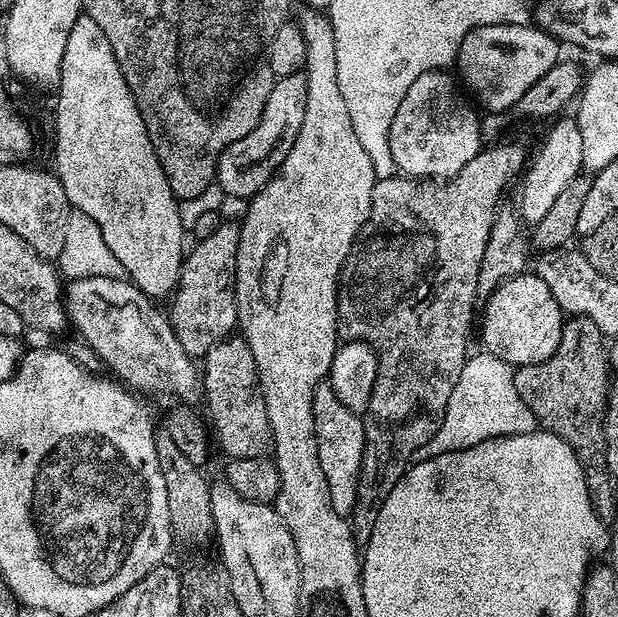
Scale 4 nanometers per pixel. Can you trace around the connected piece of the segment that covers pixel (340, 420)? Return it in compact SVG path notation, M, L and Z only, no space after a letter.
M326 383L314 391L314 435L318 439L318 464L326 474L326 488L330 491L330 507L342 515L351 515L358 499L358 479L364 454L364 418L350 411Z

